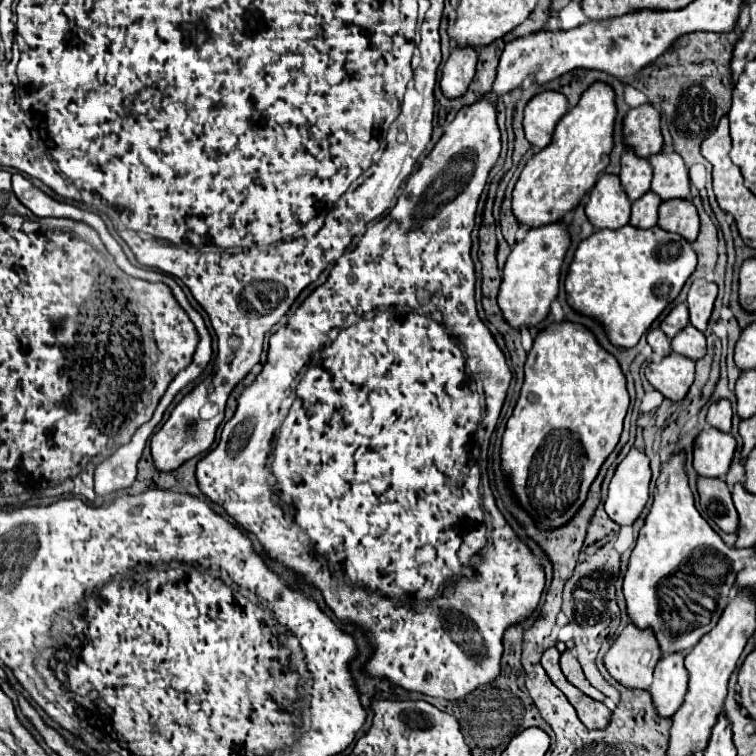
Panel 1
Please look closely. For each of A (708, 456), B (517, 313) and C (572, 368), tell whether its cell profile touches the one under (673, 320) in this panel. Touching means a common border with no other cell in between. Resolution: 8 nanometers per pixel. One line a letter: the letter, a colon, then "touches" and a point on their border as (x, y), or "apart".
A: apart
B: apart
C: apart

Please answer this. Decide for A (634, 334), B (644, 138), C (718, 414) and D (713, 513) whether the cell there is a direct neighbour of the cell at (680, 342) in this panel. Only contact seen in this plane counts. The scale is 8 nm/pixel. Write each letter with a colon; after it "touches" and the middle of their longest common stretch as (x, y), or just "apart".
A: apart
B: apart
C: apart
D: apart

